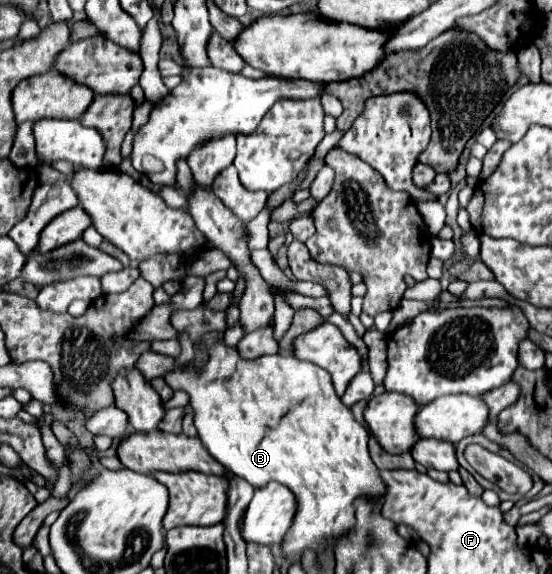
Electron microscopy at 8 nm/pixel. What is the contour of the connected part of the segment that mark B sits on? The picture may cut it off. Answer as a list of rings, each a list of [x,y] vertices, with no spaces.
[[[211,332],[211,334],[205,334],[201,338],[201,342],[205,342],[209,346],[209,362],[205,364],[203,372],[197,374],[193,370],[193,366],[189,368],[175,368],[171,374],[165,376],[165,382],[173,388],[173,390],[183,390],[191,396],[191,406],[195,410],[195,426],[199,430],[199,438],[201,442],[205,444],[205,448],[209,450],[209,454],[213,458],[217,458],[225,468],[229,468],[229,472],[237,474],[239,478],[247,480],[253,488],[259,488],[259,484],[267,484],[271,480],[279,482],[279,484],[285,484],[293,494],[295,494],[295,500],[297,500],[297,512],[295,512],[295,518],[293,518],[293,524],[289,526],[283,542],[281,542],[281,550],[283,550],[283,556],[285,558],[291,558],[291,556],[299,556],[303,554],[305,550],[313,550],[315,554],[325,554],[329,546],[335,546],[343,536],[349,536],[351,528],[355,526],[355,506],[353,502],[357,498],[365,498],[365,500],[383,500],[383,496],[387,494],[387,488],[385,488],[385,482],[381,478],[381,472],[379,468],[373,464],[373,460],[369,458],[369,452],[367,452],[367,440],[369,440],[369,432],[363,424],[359,424],[355,418],[353,418],[353,412],[341,402],[341,398],[333,392],[333,384],[329,380],[329,374],[319,368],[317,364],[313,362],[301,362],[293,356],[283,356],[283,354],[269,354],[269,356],[261,356],[257,360],[241,360],[237,356],[237,350],[231,350],[231,348],[225,348],[223,340],[217,340],[223,332]]]

